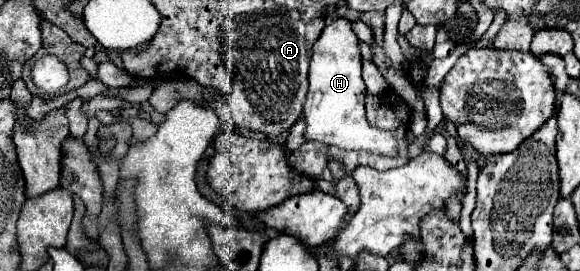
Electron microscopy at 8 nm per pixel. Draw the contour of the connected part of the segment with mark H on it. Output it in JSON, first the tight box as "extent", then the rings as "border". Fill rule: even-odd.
{"extent":[304,17,396,155],"border":[[[338,17],[332,21],[314,43],[314,53],[308,73],[310,89],[304,101],[306,139],[322,141],[338,149],[366,149],[380,155],[396,155],[396,141],[392,135],[378,135],[366,121],[366,85],[362,79],[360,39],[352,29],[352,21]]]}

